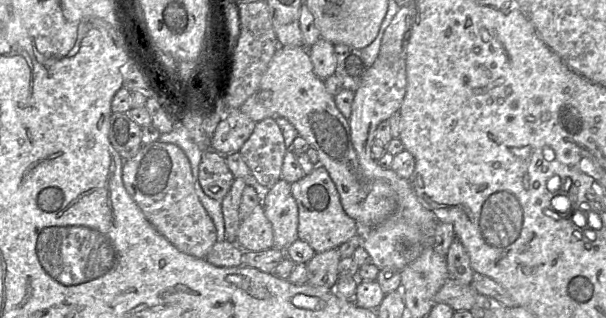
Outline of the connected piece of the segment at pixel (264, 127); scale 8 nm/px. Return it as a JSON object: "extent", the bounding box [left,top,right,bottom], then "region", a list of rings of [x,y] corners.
{"extent":[239,118,287,190],"region":[[[265,118],[255,124],[239,152],[251,171],[251,181],[261,190],[268,190],[281,179],[287,150],[275,119]]]}

